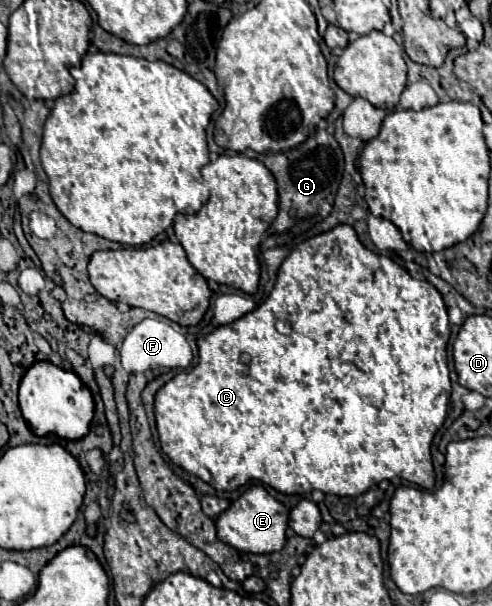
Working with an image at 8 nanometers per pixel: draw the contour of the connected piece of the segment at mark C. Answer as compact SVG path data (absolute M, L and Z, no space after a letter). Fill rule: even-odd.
M337 225L335 229L311 237L305 243L297 245L291 251L291 255L281 263L277 271L275 287L269 293L267 301L259 305L255 311L239 317L229 325L217 327L213 333L199 339L197 341L199 363L189 373L175 375L157 391L155 419L157 419L161 449L169 455L169 459L175 465L197 475L199 479L203 479L205 483L209 483L219 491L235 491L237 487L249 481L259 481L287 495L301 495L317 489L339 497L355 497L365 493L373 485L393 477L407 479L409 483L415 483L423 489L433 489L435 471L431 463L431 441L437 429L445 421L449 397L451 397L447 343L449 343L449 319L447 319L447 305L443 301L443 295L429 281L419 281L409 277L409 273L389 257L365 249L351 225ZM279 319L291 323L289 335L281 335L275 329L275 323ZM241 367L247 367L247 375L241 373Z

